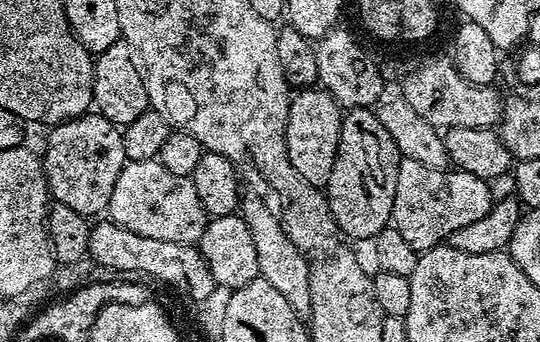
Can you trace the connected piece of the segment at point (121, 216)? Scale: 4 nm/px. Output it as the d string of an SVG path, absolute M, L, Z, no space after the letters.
M156 159L125 162L122 173L118 173L118 181L114 181L114 193L108 202L107 214L111 222L142 237L190 244L199 240L206 222L202 201L198 201L191 178L170 173L170 169Z

